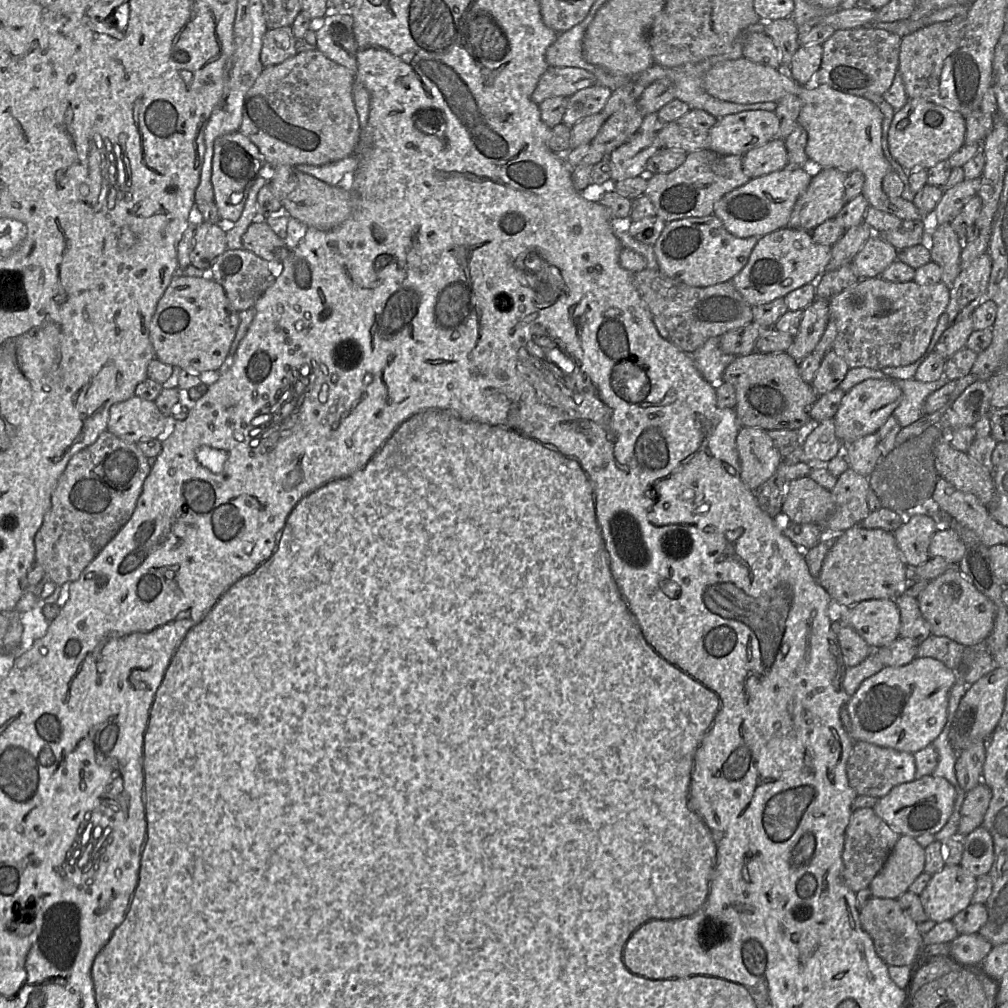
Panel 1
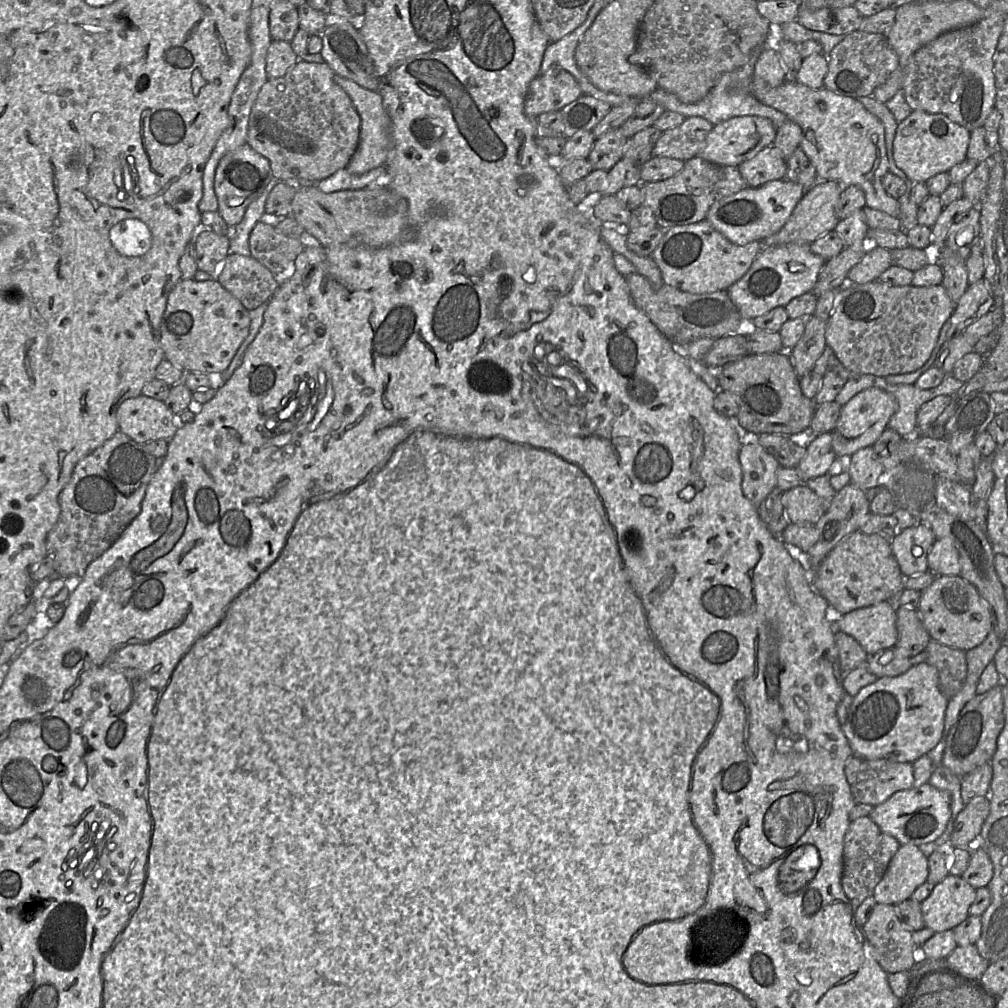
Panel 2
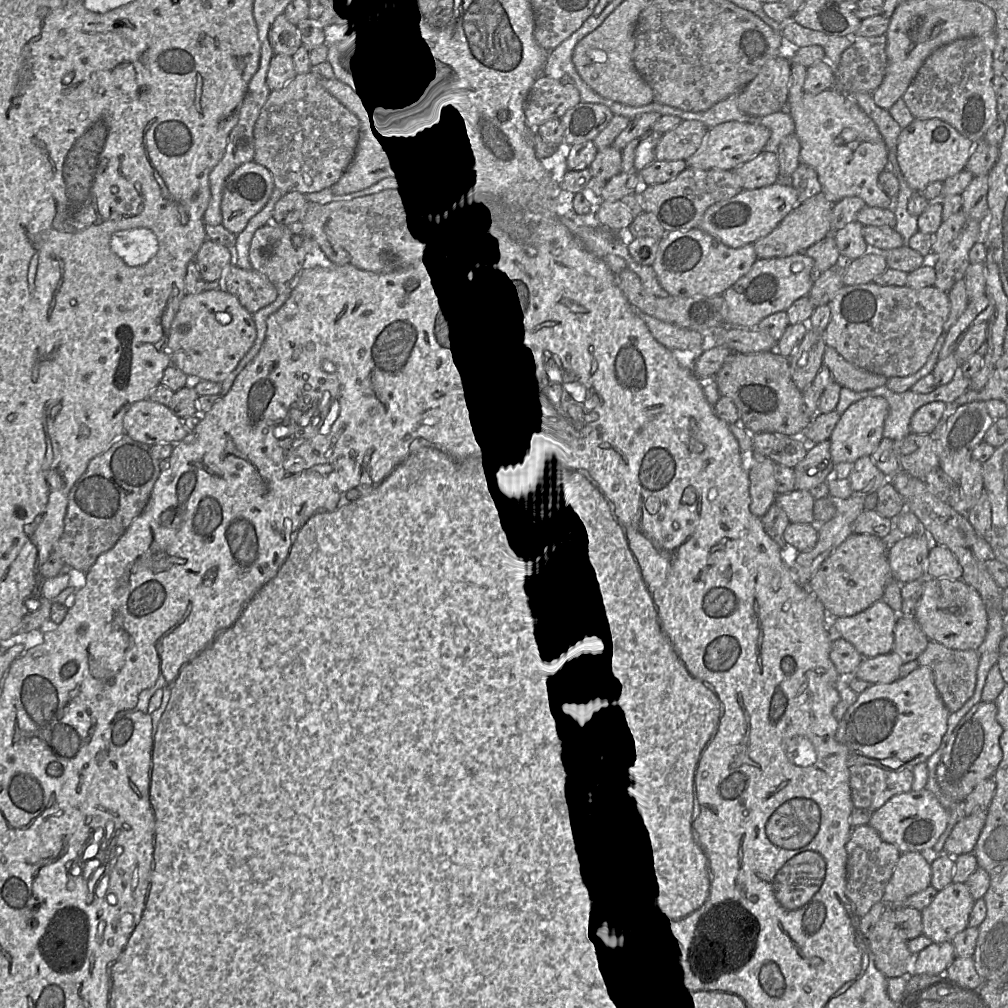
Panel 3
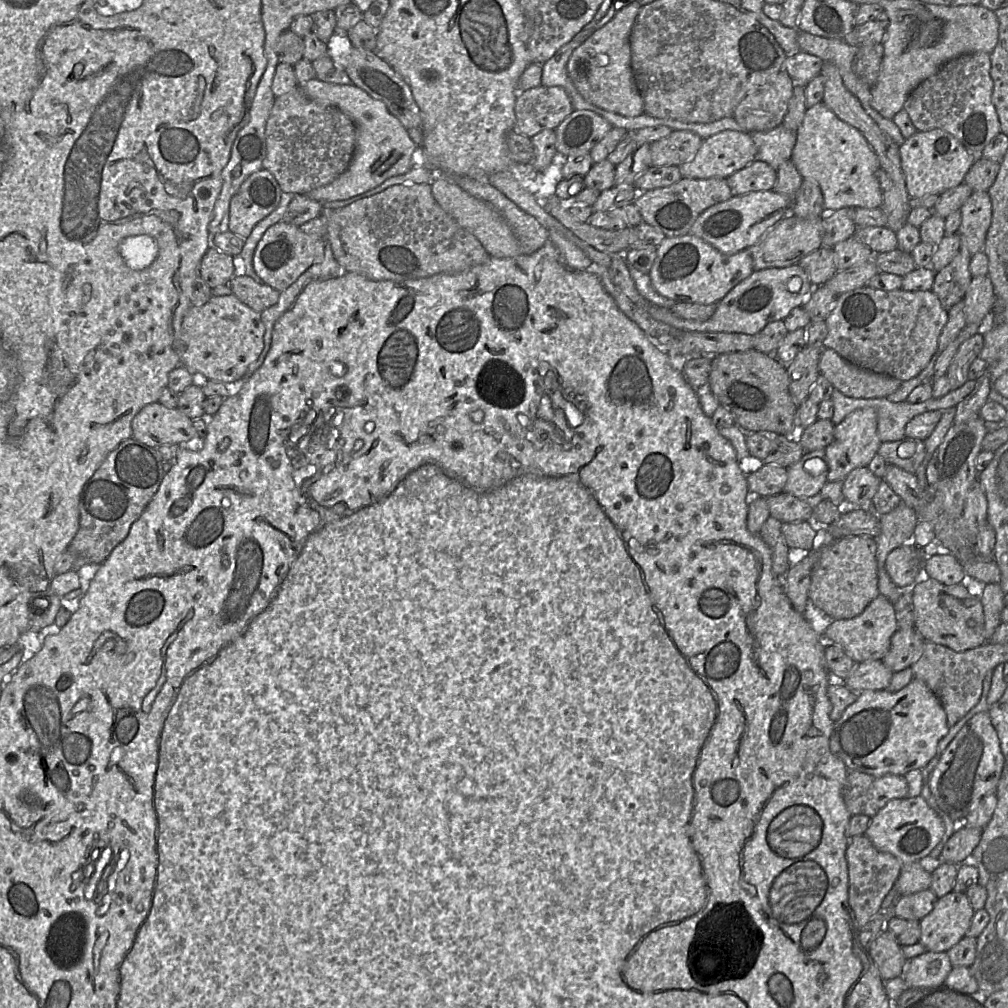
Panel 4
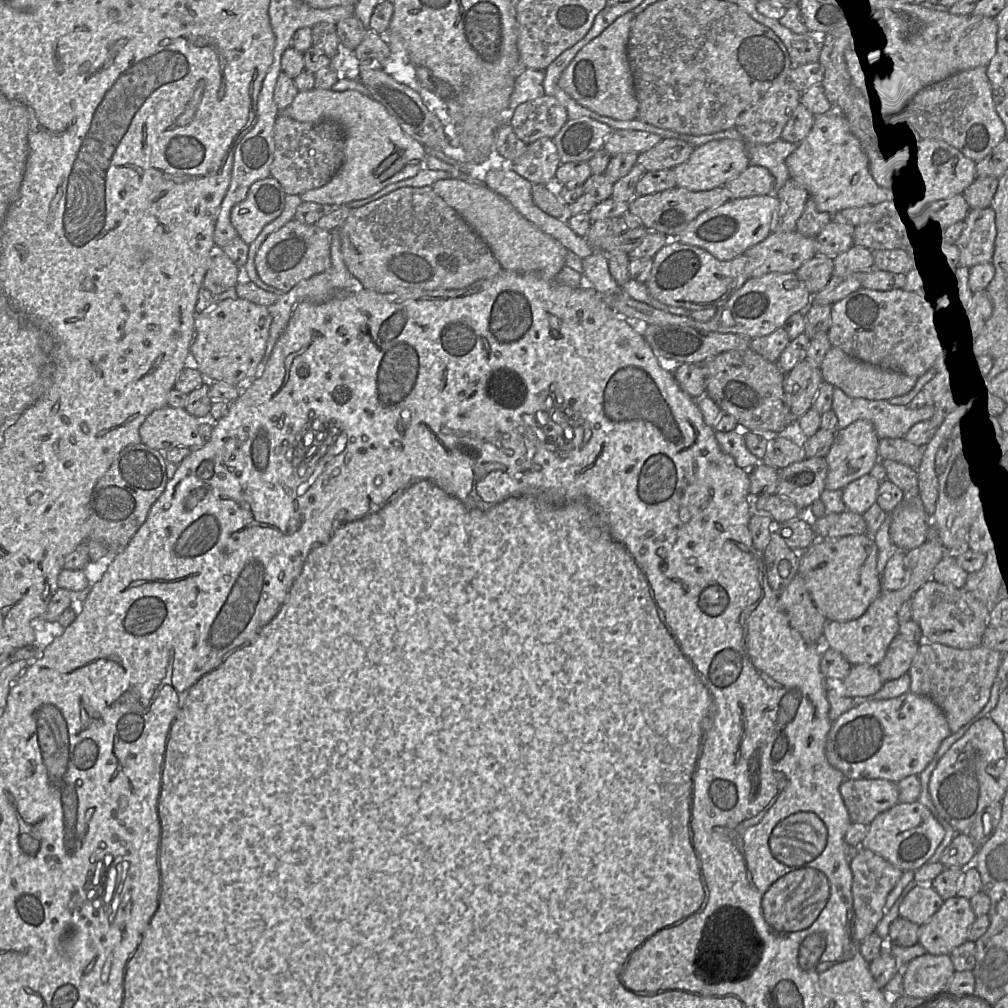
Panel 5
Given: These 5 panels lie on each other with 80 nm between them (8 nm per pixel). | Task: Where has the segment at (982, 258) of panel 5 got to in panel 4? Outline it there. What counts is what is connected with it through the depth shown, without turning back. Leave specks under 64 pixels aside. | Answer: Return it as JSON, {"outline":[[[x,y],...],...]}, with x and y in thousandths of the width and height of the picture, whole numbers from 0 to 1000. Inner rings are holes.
{"outline":[[[965,189],[952,209],[952,245],[958,246],[964,255],[977,249],[978,235],[984,219],[984,201],[980,189]]]}

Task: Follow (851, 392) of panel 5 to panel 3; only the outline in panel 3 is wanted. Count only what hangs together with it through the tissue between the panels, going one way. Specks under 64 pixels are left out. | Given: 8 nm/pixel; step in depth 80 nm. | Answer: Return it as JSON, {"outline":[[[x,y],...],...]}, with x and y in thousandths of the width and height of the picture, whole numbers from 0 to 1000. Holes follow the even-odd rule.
{"outline":[[[819,343],[816,354],[816,363],[820,364],[826,378],[834,384],[848,389],[865,387],[878,383],[881,375],[853,366],[839,358],[827,345]]]}

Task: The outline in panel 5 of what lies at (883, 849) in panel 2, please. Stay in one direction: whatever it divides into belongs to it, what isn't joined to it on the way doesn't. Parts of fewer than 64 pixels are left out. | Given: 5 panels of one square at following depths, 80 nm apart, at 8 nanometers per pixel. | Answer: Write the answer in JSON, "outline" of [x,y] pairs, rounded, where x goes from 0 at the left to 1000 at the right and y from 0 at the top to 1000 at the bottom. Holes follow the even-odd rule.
{"outline":[[[850,841],[843,850],[845,865],[845,890],[847,903],[847,926],[850,935],[854,936],[869,920],[877,908],[876,899],[882,885],[891,875],[895,864],[871,847],[857,841]]]}

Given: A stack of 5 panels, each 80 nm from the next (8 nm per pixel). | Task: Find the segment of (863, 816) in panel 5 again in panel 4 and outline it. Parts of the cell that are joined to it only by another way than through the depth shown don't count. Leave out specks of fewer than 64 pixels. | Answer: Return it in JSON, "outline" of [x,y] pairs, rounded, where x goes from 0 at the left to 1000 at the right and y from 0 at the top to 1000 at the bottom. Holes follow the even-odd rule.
{"outline":[[[844,765],[838,775],[836,792],[844,809],[867,811],[879,798],[900,791],[901,777],[898,770],[867,770]]]}

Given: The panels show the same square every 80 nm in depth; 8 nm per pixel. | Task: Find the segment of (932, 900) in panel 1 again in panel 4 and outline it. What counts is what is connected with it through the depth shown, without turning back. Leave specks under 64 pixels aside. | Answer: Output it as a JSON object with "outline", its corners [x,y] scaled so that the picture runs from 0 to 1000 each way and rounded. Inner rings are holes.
{"outline":[[[944,883],[931,891],[925,904],[913,913],[912,935],[918,938],[920,943],[939,944],[958,928],[966,905],[958,886]]]}

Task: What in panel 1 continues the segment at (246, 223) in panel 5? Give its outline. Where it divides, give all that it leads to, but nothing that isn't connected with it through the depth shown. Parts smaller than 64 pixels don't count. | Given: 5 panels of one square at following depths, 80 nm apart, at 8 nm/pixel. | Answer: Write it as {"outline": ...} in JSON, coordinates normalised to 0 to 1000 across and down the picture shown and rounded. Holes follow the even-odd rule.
{"outline":[[[238,130],[217,135],[212,140],[209,182],[212,200],[219,216],[219,222],[228,223],[236,219],[247,189],[253,178],[267,173],[266,162],[256,146]]]}

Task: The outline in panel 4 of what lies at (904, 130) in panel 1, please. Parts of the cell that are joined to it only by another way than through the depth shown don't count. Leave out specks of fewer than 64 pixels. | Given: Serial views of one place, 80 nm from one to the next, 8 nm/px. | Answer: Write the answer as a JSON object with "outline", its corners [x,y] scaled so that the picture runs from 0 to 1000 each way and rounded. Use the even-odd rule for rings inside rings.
{"outline":[[[935,128],[910,130],[893,145],[893,158],[903,196],[934,193],[956,181],[969,156],[944,133]]]}

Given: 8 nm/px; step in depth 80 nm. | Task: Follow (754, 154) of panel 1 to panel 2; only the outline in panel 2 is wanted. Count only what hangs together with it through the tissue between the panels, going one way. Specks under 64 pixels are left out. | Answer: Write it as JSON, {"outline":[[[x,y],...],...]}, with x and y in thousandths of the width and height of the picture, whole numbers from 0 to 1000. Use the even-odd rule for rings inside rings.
{"outline":[[[768,144],[756,148],[732,166],[742,186],[754,186],[761,181],[780,177],[782,162]]]}

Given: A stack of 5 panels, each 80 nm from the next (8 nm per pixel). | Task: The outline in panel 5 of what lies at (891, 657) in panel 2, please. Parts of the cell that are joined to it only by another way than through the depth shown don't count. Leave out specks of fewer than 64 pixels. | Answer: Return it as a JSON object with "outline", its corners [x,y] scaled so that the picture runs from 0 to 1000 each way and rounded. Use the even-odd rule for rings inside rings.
{"outline":[[[848,660],[834,678],[822,680],[831,680],[834,687],[841,691],[855,692],[870,688],[877,677],[870,661]]]}

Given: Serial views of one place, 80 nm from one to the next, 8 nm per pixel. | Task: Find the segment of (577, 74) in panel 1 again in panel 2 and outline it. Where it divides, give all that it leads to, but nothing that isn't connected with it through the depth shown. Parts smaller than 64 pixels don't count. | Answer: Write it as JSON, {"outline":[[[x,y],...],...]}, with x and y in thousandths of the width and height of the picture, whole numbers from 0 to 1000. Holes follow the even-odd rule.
{"outline":[[[545,68],[525,83],[520,99],[520,112],[532,118],[538,112],[557,109],[575,94],[575,84],[564,71]]]}

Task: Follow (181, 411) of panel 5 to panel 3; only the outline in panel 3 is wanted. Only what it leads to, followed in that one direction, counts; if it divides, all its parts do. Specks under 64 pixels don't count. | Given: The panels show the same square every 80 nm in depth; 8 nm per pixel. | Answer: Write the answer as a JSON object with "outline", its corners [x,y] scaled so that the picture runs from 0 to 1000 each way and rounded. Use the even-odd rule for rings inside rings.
{"outline":[[[143,396],[132,400],[122,416],[123,431],[148,442],[157,439],[176,440],[188,429],[182,417],[160,400]]]}

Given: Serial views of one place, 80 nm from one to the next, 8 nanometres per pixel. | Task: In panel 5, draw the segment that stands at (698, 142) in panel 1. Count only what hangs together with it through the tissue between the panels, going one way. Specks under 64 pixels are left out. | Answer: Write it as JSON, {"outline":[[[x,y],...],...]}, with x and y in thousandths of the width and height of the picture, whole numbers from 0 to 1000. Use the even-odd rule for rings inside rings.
{"outline":[[[660,137],[649,146],[634,152],[631,162],[639,165],[641,170],[669,168],[681,161],[688,148],[677,138]]]}

